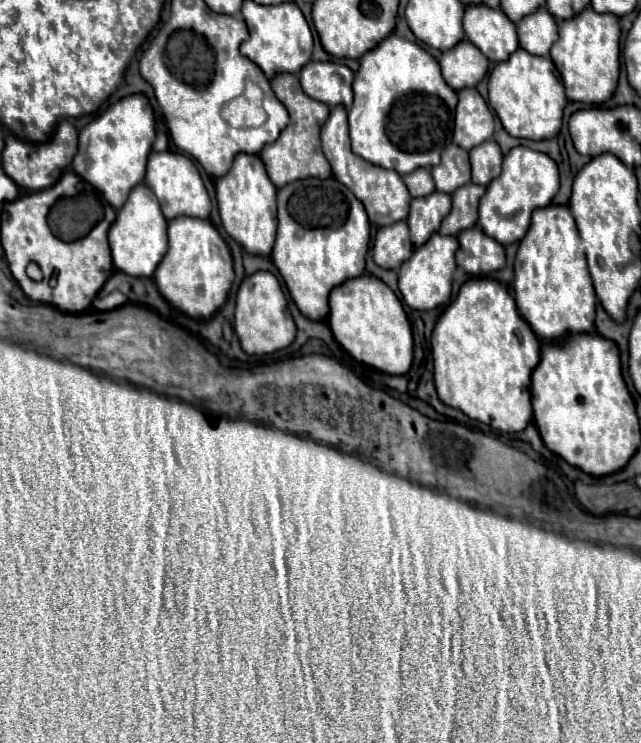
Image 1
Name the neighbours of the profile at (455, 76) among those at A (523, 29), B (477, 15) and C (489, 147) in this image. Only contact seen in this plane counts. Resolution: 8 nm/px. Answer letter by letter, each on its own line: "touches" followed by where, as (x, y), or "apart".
A: apart
B: touches (479, 50)
C: apart

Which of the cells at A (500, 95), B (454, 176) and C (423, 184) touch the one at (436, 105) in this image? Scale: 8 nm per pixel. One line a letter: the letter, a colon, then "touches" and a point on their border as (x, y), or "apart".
A: apart
B: touches (440, 154)
C: touches (415, 169)

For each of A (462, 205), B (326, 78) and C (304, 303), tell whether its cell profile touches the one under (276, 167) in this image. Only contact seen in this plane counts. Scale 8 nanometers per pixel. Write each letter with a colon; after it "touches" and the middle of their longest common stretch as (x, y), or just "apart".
A: apart
B: touches (309, 95)
C: touches (305, 177)

